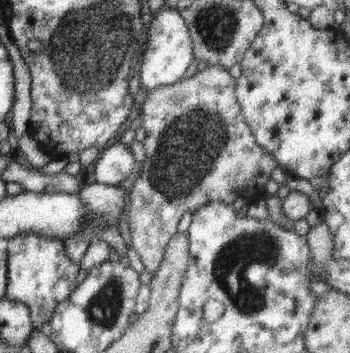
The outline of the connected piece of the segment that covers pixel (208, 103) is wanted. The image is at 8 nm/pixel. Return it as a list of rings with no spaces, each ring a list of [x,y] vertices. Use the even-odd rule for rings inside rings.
[[[219,65],[210,66],[203,71],[197,71],[193,76],[184,77],[175,84],[154,88],[148,93],[145,102],[143,102],[143,106],[141,106],[140,114],[143,114],[141,126],[143,126],[142,128],[146,132],[146,137],[142,143],[144,144],[146,155],[145,161],[143,161],[143,165],[141,166],[141,173],[137,176],[137,179],[133,183],[133,188],[129,191],[130,203],[128,206],[128,216],[131,230],[131,247],[134,248],[145,265],[145,271],[147,270],[147,272],[150,272],[152,277],[163,261],[164,250],[167,243],[171,240],[172,236],[175,236],[175,234],[179,232],[177,231],[177,225],[179,219],[185,212],[192,213],[194,210],[203,207],[204,204],[215,201],[221,201],[225,204],[232,205],[237,198],[242,198],[245,204],[250,204],[267,197],[265,184],[271,179],[271,171],[277,168],[278,162],[270,152],[267,152],[267,150],[261,148],[259,144],[256,143],[255,137],[249,129],[249,125],[247,125],[247,122],[243,119],[241,105],[236,99],[235,87],[236,79],[231,77],[231,74],[226,68]]]

